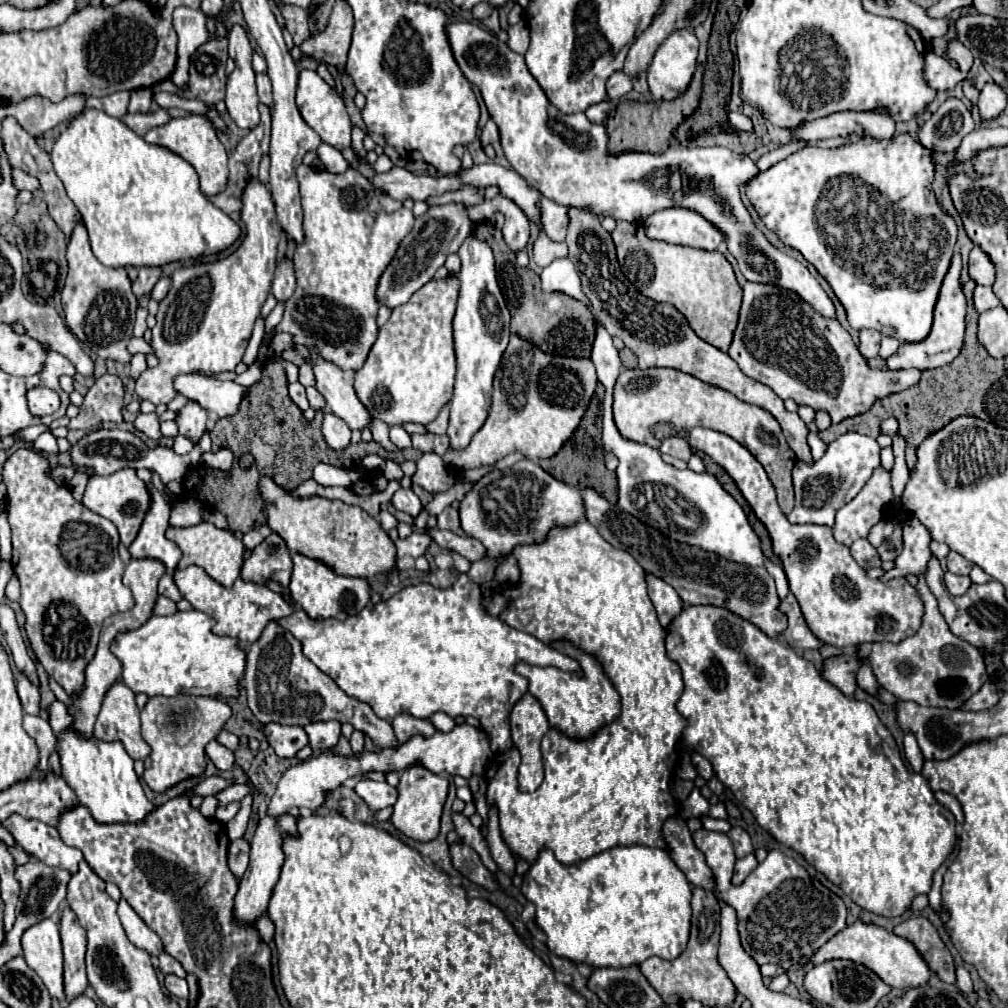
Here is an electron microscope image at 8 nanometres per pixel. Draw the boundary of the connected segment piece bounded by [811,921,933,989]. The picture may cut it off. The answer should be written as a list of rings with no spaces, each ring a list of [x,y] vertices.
[[[861,921],[853,923],[851,927],[845,927],[831,941],[827,941],[821,949],[817,949],[815,955],[811,957],[811,963],[817,965],[823,961],[831,961],[831,959],[851,959],[855,963],[861,963],[861,965],[869,967],[871,971],[875,971],[889,987],[897,987],[897,989],[921,987],[933,975],[933,971],[929,969],[929,965],[925,965],[925,959],[917,953],[913,943],[905,941],[903,937],[897,937],[895,933],[891,933],[883,927],[865,925]]]

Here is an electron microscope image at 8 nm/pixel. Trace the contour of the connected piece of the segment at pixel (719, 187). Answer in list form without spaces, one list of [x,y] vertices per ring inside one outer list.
[[[449,23],[447,25],[447,37],[451,51],[455,55],[455,61],[459,63],[463,75],[479,87],[483,101],[487,105],[487,111],[491,119],[495,121],[501,137],[501,147],[511,163],[511,167],[535,189],[541,191],[543,197],[565,205],[565,207],[577,207],[577,209],[589,209],[597,217],[609,215],[613,219],[625,219],[625,221],[637,221],[643,223],[651,213],[665,209],[665,207],[687,207],[697,213],[701,213],[707,221],[711,221],[715,227],[719,227],[727,241],[729,241],[729,251],[739,263],[741,273],[745,275],[747,281],[755,283],[769,283],[777,285],[781,289],[795,291],[803,301],[813,305],[817,313],[829,319],[837,319],[835,305],[829,299],[829,295],[823,291],[823,287],[813,279],[809,269],[795,261],[793,257],[785,255],[783,251],[775,249],[761,231],[755,229],[749,211],[741,203],[739,187],[751,181],[759,169],[757,165],[747,157],[739,155],[731,149],[725,147],[687,147],[683,143],[679,145],[669,145],[663,153],[619,153],[613,155],[607,149],[607,129],[603,125],[593,125],[587,121],[585,113],[575,113],[575,115],[563,115],[555,105],[549,111],[549,99],[545,97],[543,89],[533,81],[533,75],[529,69],[525,69],[525,57],[511,51],[507,43],[501,43],[493,33],[481,29],[475,23]]]

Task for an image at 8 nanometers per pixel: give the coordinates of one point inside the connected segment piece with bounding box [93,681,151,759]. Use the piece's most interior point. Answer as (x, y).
(119, 719)

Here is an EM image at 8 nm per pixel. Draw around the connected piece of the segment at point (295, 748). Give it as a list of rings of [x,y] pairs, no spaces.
[[[269,723],[265,725],[265,735],[279,757],[295,757],[309,743],[305,729],[297,725]]]

